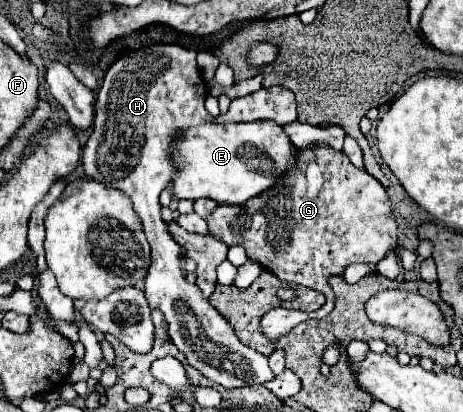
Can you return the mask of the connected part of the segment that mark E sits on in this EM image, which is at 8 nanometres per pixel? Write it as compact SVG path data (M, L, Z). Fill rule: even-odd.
M252 121L234 125L206 123L186 131L184 139L172 149L174 165L180 173L174 179L178 199L214 199L218 205L244 205L248 199L272 189L280 177L296 169L298 147L290 141L284 127L272 121Z

